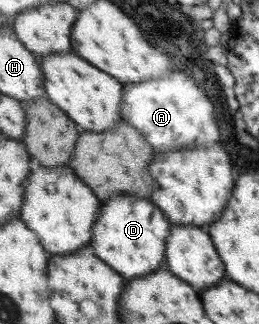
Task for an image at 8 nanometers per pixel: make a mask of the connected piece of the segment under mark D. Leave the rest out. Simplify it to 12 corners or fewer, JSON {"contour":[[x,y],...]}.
{"contour":[[153,200],[103,202],[91,246],[135,280],[167,268],[171,226]]}

